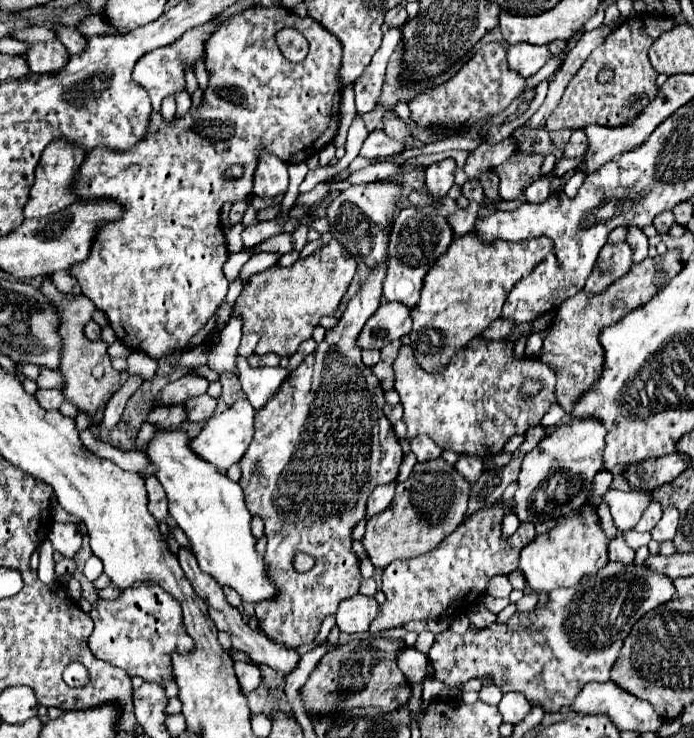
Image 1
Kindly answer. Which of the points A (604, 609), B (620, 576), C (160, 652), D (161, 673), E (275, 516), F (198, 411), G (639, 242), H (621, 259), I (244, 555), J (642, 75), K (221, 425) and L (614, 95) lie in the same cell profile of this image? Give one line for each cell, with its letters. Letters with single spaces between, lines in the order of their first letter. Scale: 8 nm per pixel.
A B
C D
E
F
G
H
I
J L
K

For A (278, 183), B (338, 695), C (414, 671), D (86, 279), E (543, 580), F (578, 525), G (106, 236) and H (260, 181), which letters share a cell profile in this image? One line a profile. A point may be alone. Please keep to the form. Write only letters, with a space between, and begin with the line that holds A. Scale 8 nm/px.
A H
B
C
D G
E F

